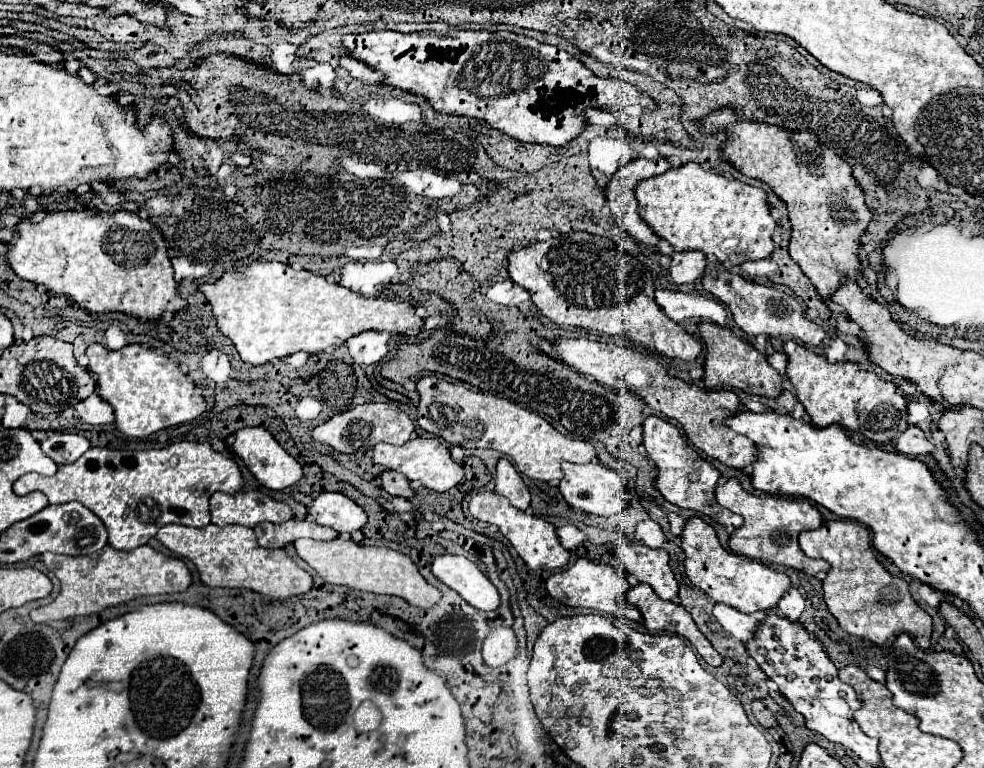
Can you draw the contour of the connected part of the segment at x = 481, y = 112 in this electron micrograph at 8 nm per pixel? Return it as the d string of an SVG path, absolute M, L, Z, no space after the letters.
M460 29L460 33L456 33L456 37L452 37L452 35L438 37L438 35L432 35L432 33L408 33L406 35L406 33L396 33L396 31L370 31L370 33L360 33L360 35L342 35L342 45L354 59L366 63L374 71L380 71L386 85L400 87L400 89L416 93L416 95L424 95L432 103L432 107L436 111L484 119L490 127L496 127L498 131L502 131L502 133L506 133L506 135L510 135L510 137L514 137L514 139L518 139L522 143L542 143L542 145L554 145L554 147L566 145L568 141L572 141L574 137L578 137L586 129L588 123L580 115L580 111L586 111L586 109L608 109L608 107L626 107L626 105L640 105L644 109L658 109L658 103L652 97L640 93L634 85L620 83L620 79L600 79L600 77L592 75L590 69L586 69L578 59L574 59L564 49L558 49L554 45L546 45L546 43L536 41L536 39L528 39L528 37L510 33L510 31L494 31L494 33L490 33L490 31L462 31Z

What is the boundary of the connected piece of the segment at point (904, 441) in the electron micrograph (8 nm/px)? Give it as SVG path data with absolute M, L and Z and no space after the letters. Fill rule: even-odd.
M910 425L894 441L894 445L896 445L896 449L902 455L908 455L908 457L918 457L918 455L926 455L926 453L932 453L934 451L934 445L928 441L928 437L924 435L924 431L918 429L916 425Z

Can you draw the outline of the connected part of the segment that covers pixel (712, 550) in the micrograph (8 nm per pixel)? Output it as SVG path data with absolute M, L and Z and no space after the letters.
M692 517L686 521L680 539L686 555L684 569L688 579L716 603L730 605L742 613L772 611L778 607L778 599L782 599L782 593L792 587L792 581L786 573L774 571L760 561L752 561L748 557L726 551L718 541L716 531L700 517Z

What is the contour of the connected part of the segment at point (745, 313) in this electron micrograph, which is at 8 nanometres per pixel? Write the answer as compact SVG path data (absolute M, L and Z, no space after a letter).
M724 271L720 275L704 275L702 287L730 307L736 325L750 337L764 333L770 337L796 339L808 347L820 345L822 339L826 337L826 333L820 325L804 319L804 311L802 311L798 299L786 291L766 287L766 285L758 285L758 283L750 283L750 281L742 279L740 275L732 275L728 271Z

